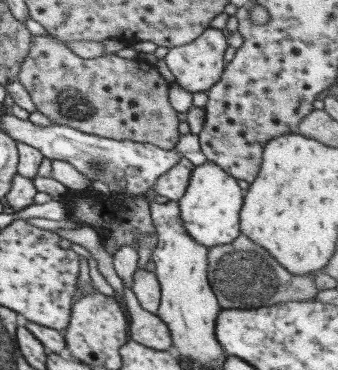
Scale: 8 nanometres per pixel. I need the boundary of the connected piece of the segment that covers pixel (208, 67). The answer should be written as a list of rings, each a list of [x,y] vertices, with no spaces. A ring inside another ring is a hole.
[[[207,27],[205,30],[202,30],[197,38],[194,38],[186,45],[174,46],[168,49],[162,59],[175,77],[174,82],[181,86],[181,88],[191,93],[205,92],[220,79],[224,69],[223,52],[225,52],[227,46],[224,31]]]

